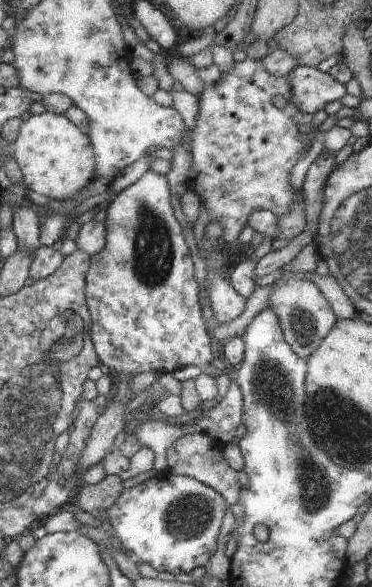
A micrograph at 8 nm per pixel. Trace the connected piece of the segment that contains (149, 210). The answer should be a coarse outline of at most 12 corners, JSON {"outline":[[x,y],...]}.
{"outline":[[167,176],[109,201],[87,306],[112,374],[217,373]]}

